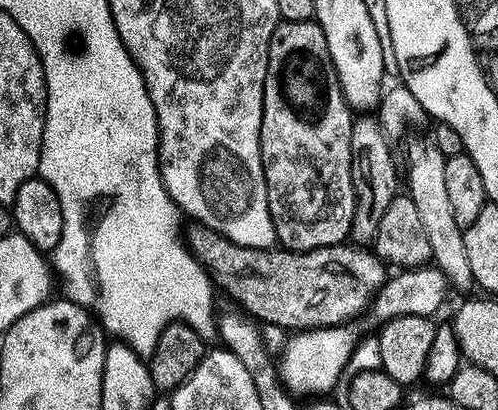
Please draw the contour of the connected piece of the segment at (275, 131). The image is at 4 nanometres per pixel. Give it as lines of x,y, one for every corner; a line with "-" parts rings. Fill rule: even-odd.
279,23
272,37
270,60
268,61
268,77
264,89
264,121
262,122
262,160
268,185
268,205
272,209
272,217
276,225
279,244
287,251
315,251
325,247
343,246
351,238
353,218
356,217
357,195
353,188
352,171
352,133
356,115
350,110
338,80
338,74
332,61
332,53
328,53
328,37
324,37
324,29
317,23

